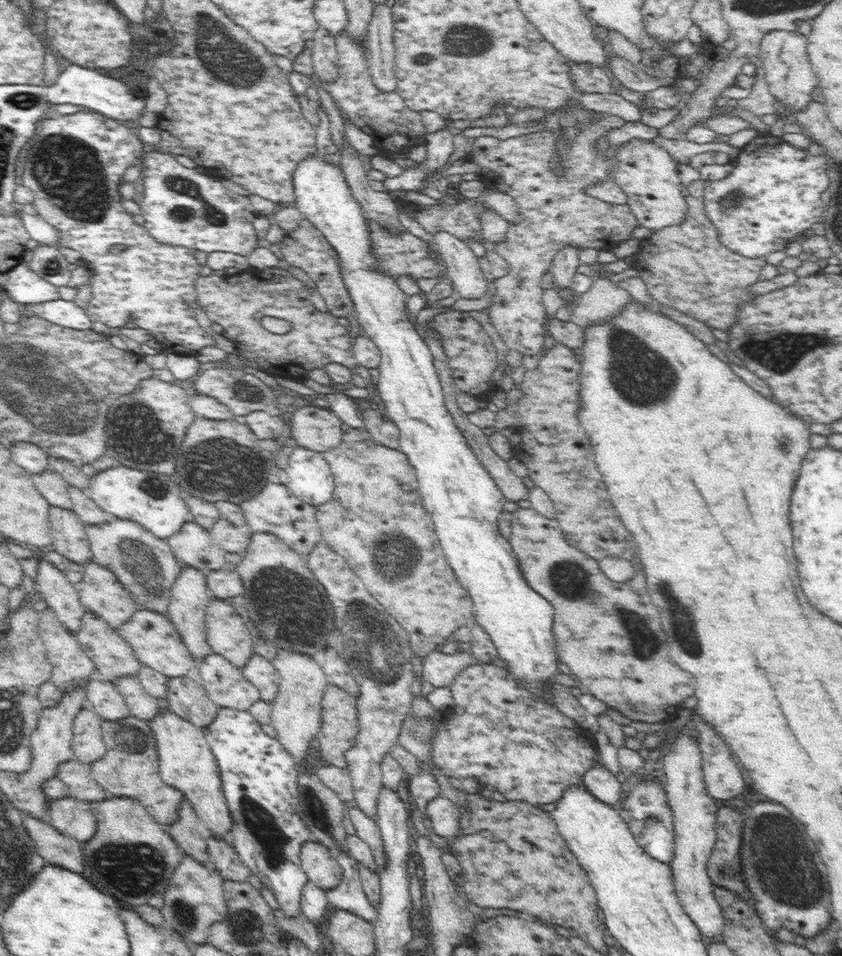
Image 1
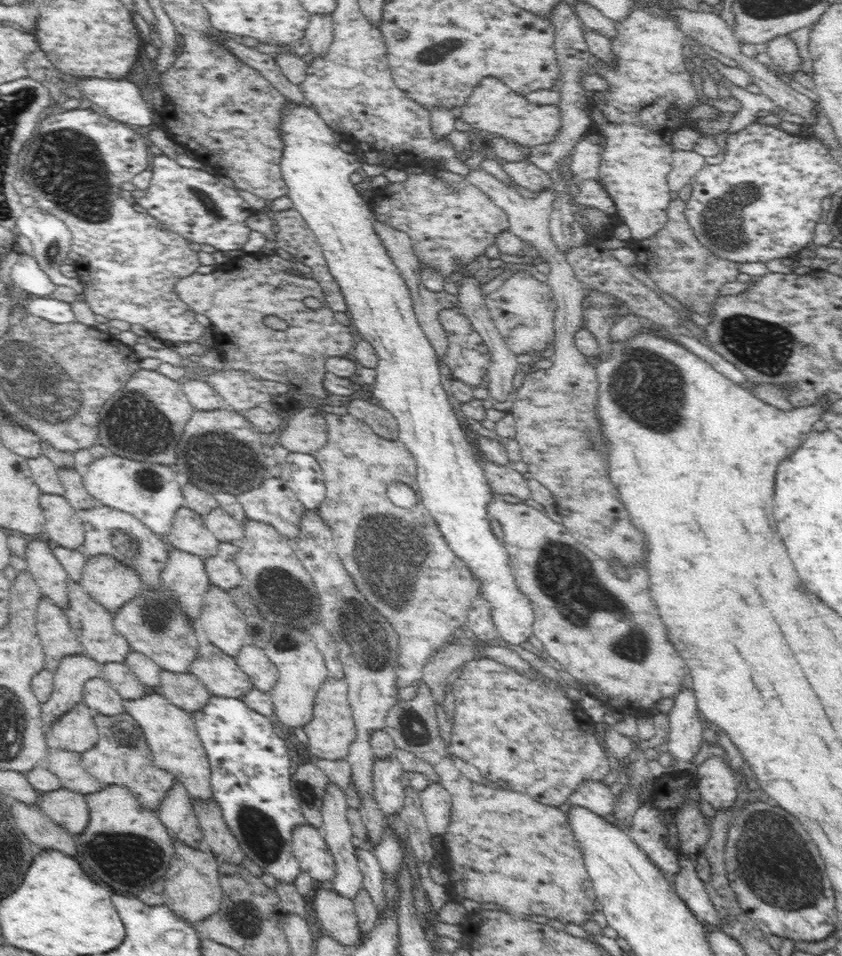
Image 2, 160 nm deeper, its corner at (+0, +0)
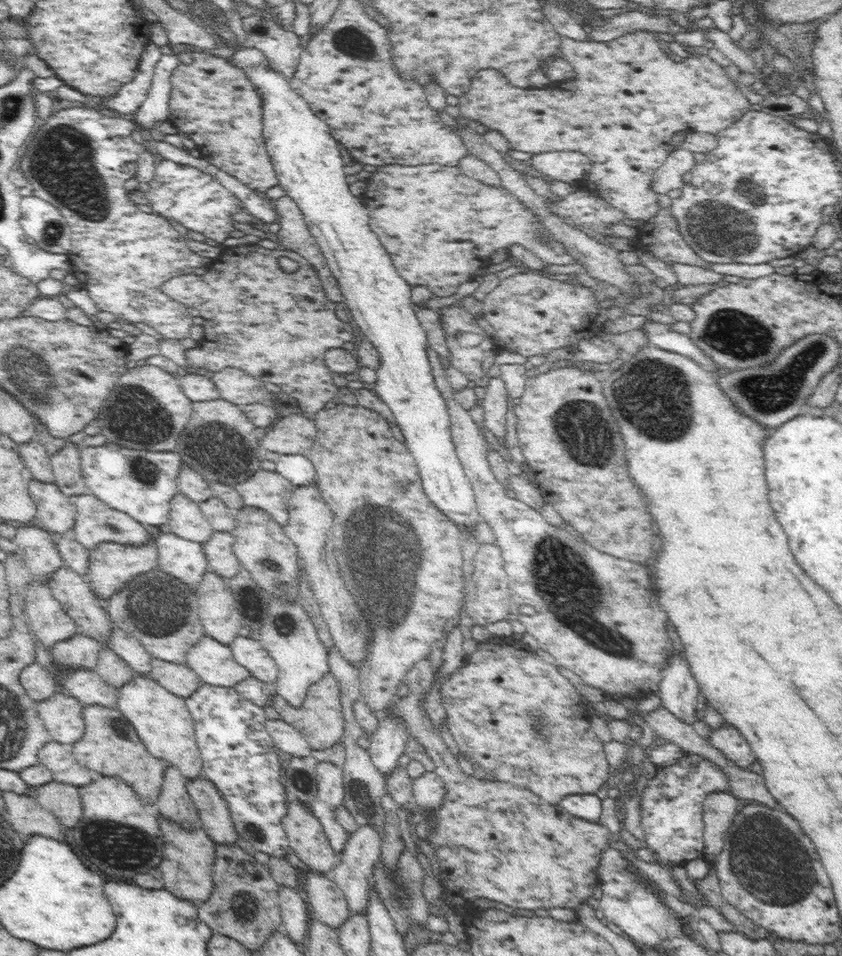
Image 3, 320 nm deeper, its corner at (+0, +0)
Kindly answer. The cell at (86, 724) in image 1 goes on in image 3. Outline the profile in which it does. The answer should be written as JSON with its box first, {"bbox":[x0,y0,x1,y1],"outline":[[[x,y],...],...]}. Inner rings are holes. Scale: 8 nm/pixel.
{"bbox":[37,692,85,746],"outline":[[[55,692],[46,700],[37,701],[37,716],[44,722],[52,740],[72,746],[85,733],[83,705],[70,694]]]}

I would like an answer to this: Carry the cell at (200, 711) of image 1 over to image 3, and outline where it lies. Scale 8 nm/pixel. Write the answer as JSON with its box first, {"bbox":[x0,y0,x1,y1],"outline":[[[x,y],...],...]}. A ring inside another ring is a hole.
{"bbox":[148,658,202,699],"outline":[[[152,658],[148,667],[148,677],[151,679],[157,679],[163,688],[166,688],[170,693],[176,694],[176,696],[180,696],[183,699],[190,698],[190,696],[192,696],[202,684],[200,677],[198,677],[197,674],[186,664],[181,665],[158,658]]]}

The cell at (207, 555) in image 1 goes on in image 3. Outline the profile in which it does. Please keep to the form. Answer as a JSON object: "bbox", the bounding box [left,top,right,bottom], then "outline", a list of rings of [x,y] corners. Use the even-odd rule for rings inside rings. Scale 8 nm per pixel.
{"bbox":[168,492,214,545],"outline":[[[178,492],[172,497],[170,506],[168,528],[172,534],[201,545],[212,538],[214,530],[199,509],[199,503]]]}

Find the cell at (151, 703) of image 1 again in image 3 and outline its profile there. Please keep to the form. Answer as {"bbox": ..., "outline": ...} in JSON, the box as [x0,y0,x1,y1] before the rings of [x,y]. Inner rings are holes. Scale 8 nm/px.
{"bbox":[94,648,136,688],"outline":[[[104,648],[99,652],[94,670],[114,688],[122,688],[136,674],[136,667],[131,666],[112,649]]]}

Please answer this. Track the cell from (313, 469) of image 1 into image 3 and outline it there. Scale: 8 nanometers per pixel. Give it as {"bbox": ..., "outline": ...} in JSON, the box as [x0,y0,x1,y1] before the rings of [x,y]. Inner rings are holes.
{"bbox":[275,454,317,486],"outline":[[[281,454],[275,464],[277,474],[286,478],[293,486],[312,486],[310,482],[317,482],[317,473],[311,458],[301,454]]]}

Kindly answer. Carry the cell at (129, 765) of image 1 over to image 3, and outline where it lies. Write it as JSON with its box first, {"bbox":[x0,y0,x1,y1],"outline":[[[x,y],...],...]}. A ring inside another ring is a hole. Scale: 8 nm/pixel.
{"bbox":[71,705,166,806],"outline":[[[83,705],[82,713],[85,722],[85,733],[79,741],[71,746],[73,757],[95,775],[120,777],[128,783],[145,805],[155,806],[161,791],[166,764],[152,756],[145,744],[140,742],[134,732],[118,732],[114,722],[126,722],[124,715],[113,707],[102,705]]]}

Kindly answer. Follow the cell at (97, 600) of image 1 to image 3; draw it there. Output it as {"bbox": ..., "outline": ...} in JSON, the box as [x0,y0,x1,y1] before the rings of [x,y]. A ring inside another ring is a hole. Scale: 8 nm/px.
{"bbox":[85,532,158,600],"outline":[[[155,532],[144,546],[123,546],[112,542],[102,543],[89,553],[88,573],[85,576],[92,590],[98,598],[109,600],[109,598],[124,588],[132,578],[140,577],[144,573],[151,572],[156,567],[158,560],[158,548],[155,544]]]}

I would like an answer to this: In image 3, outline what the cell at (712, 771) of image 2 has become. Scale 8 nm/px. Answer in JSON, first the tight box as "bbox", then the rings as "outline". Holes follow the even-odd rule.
{"bbox":[702,792,740,863],"outline":[[[710,792],[703,802],[703,821],[705,824],[704,831],[704,848],[702,859],[708,863],[715,863],[717,856],[725,846],[725,836],[727,830],[731,827],[734,817],[737,814],[736,807],[740,803],[737,797],[732,792]]]}

